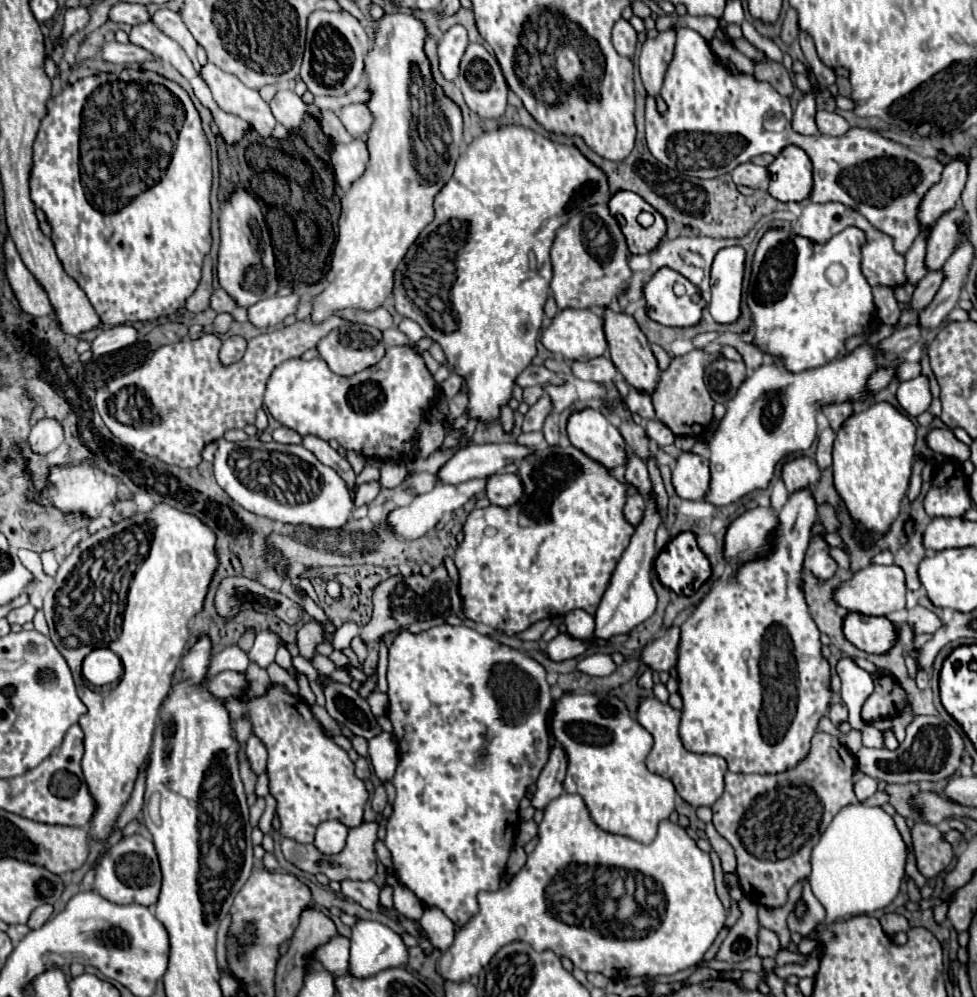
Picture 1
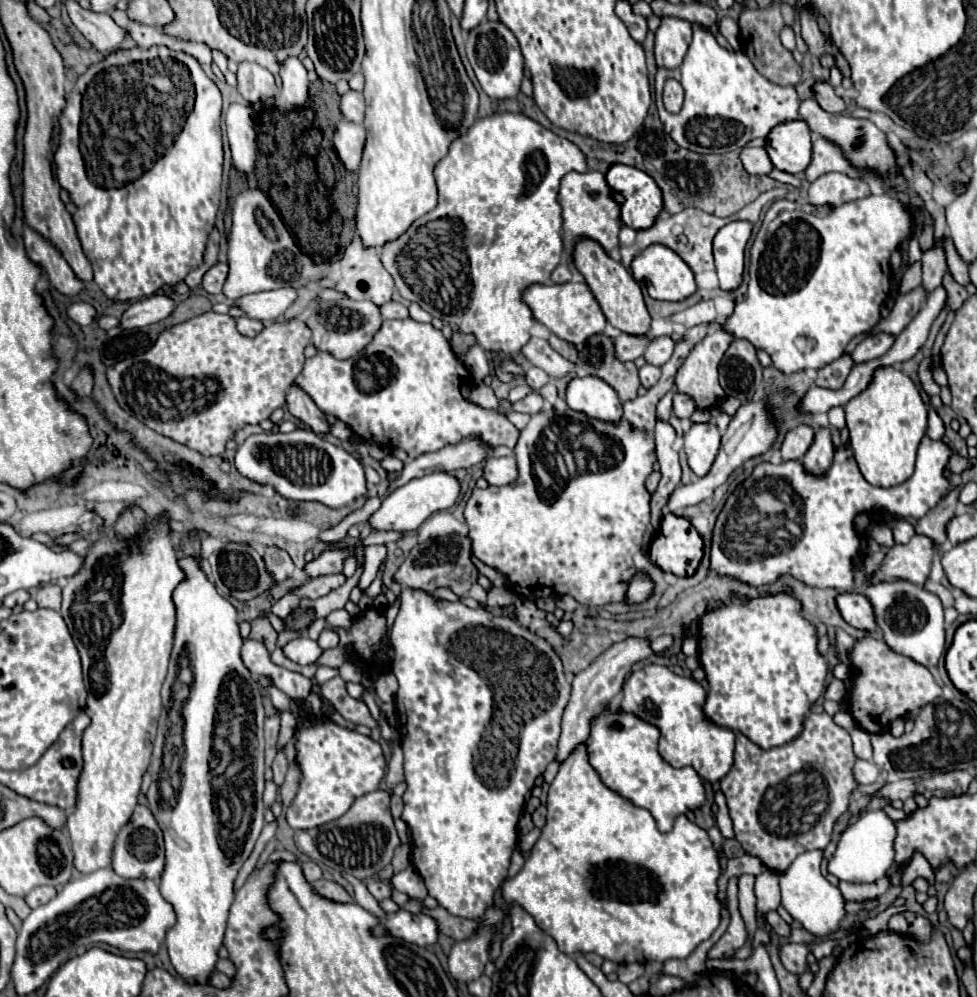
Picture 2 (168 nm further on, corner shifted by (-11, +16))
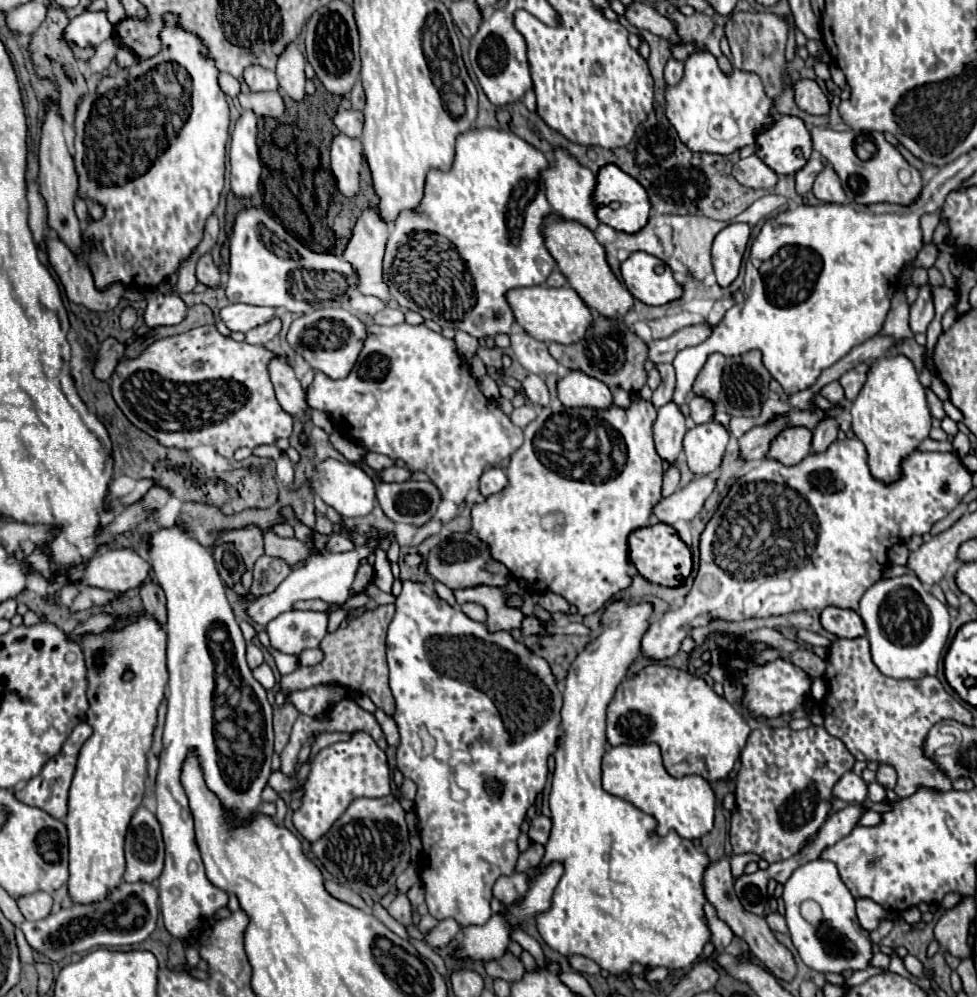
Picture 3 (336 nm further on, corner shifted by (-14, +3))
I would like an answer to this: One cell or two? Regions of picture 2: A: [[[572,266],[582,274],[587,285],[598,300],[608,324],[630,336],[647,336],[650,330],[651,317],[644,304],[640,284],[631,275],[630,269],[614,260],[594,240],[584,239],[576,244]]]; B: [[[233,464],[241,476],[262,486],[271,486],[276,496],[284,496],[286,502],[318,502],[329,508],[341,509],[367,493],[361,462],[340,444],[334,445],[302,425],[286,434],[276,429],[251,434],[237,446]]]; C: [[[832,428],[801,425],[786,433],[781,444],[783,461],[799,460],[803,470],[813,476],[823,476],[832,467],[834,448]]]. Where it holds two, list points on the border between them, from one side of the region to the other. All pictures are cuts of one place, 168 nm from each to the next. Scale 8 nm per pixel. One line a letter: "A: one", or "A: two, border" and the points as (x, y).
A: one
B: one
C: two, border (816, 428), (811, 444), (801, 460)

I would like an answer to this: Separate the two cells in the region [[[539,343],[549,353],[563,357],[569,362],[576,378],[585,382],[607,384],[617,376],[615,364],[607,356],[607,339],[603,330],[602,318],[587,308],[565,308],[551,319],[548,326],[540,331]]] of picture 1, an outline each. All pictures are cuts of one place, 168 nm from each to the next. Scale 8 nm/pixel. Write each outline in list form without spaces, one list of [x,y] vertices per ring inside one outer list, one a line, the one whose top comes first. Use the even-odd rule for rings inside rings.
[[[565,308],[551,319],[548,326],[540,331],[539,343],[549,353],[563,357],[567,362],[586,362],[607,354],[607,339],[603,330],[602,318],[587,308]]]
[[[607,354],[591,358],[586,362],[570,361],[569,365],[573,372],[572,375],[576,378],[601,385],[611,382],[618,372]]]

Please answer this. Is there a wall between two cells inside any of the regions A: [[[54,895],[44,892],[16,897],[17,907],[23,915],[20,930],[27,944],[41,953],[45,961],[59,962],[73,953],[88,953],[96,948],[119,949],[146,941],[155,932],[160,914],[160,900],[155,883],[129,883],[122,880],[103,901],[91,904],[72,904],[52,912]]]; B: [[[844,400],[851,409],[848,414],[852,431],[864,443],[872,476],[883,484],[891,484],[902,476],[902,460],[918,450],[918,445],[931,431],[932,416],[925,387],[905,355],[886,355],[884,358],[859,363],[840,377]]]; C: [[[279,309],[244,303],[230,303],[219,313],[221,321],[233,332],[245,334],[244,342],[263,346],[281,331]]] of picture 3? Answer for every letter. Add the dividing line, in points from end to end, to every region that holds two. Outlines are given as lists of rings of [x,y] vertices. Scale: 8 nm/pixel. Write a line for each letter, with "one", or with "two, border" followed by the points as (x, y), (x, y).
A: two, border (52, 913), (37, 920), (24, 920)
B: two, border (868, 362), (868, 370), (860, 391), (852, 402), (847, 405)
C: two, border (278, 315), (254, 326), (245, 334)

